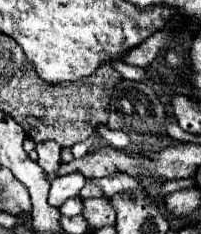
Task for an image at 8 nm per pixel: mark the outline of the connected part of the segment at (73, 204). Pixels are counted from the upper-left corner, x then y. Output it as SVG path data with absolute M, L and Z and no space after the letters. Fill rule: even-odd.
M79 196L68 199L59 209L61 211L61 214L65 216L81 215L81 213L83 213L82 200Z

